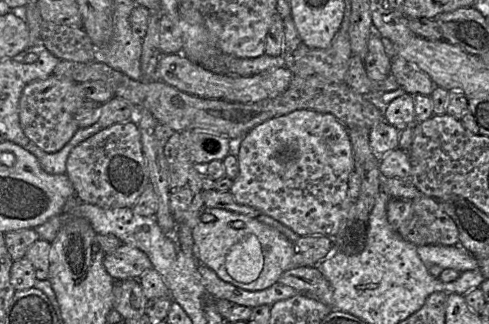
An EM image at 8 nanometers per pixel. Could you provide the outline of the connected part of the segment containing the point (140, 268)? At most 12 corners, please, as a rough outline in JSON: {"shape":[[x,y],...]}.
{"shape":[[124,243],[104,255],[114,280],[139,279],[153,268],[144,252]]}

